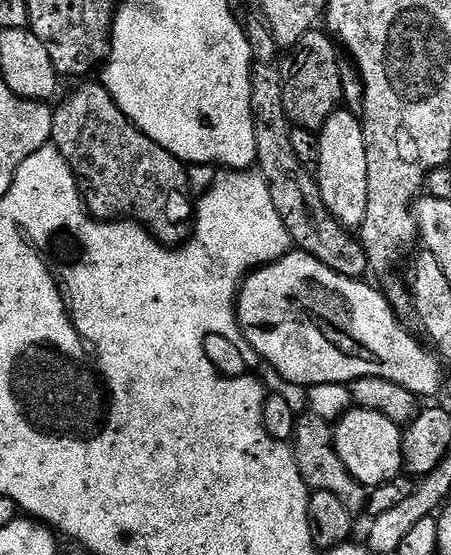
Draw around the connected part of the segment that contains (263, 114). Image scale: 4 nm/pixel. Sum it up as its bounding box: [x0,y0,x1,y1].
[244,16,370,279]

